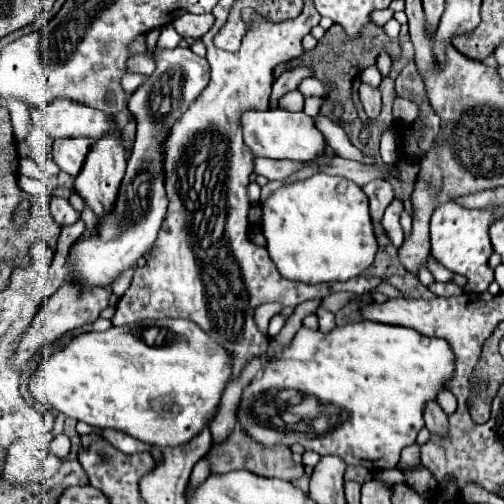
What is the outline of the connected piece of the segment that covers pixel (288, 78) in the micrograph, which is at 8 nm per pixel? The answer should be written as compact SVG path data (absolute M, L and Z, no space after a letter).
M299 66L299 68L295 68L295 70L283 72L283 74L279 76L279 80L275 80L275 84L273 84L269 108L277 108L279 98L281 98L283 94L291 92L291 90L297 90L299 82L301 82L303 78L309 78L311 74L313 74L313 72L311 72L311 68L307 68L307 66Z

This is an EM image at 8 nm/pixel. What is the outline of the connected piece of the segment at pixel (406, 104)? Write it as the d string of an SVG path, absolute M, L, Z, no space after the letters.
M396 97L393 102L392 114L395 120L411 124L418 116L418 107L408 99Z

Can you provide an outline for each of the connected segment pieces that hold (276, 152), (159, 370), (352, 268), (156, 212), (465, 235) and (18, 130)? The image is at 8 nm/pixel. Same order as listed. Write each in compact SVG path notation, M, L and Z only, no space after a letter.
M283 108L265 112L245 112L243 114L243 138L255 156L265 158L287 158L311 162L325 150L325 136L317 130L315 120L305 112L289 112Z
M145 320L131 326L113 326L107 332L85 332L49 356L31 378L33 396L55 410L97 428L113 428L141 442L167 448L187 444L199 436L219 408L221 394L231 380L233 356L191 320Z
M315 174L303 182L293 182L273 192L263 204L263 234L267 238L267 252L277 264L281 276L299 280L305 284L321 282L345 282L361 276L365 268L373 264L377 254L375 230L369 214L369 202L363 190L347 178L335 178L327 174Z
M155 48L153 60L155 72L131 94L131 100L127 100L127 110L137 120L137 138L127 160L127 172L121 182L115 208L99 222L97 236L81 238L71 250L71 276L85 288L109 288L123 270L135 268L137 260L145 256L157 240L169 204L165 194L163 146L169 136L169 128L173 128L209 82L207 60L195 56L189 48Z
M455 202L437 204L431 216L431 254L447 270L467 276L467 284L463 290L469 293L464 294L481 294L493 282L493 268L489 268L489 256L493 254L489 228L493 220L495 220L495 212L491 208L467 210Z
M5 102L5 106L11 112L11 120L13 120L13 132L17 138L25 138L31 130L31 112L29 108L25 108L23 102Z

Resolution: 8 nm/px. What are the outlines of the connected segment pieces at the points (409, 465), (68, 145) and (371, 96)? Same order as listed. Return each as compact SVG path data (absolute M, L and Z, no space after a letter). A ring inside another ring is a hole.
M413 444L413 446L409 446L409 448L405 448L405 450L401 452L401 460L399 460L397 468L399 468L401 472L407 472L407 470L415 470L415 468L419 468L419 466L421 466L419 446Z
M85 138L55 140L55 144L52 145L52 156L63 172L77 176L79 170L83 168L83 162L91 146L93 146L93 140L85 140Z
M361 84L359 96L361 96L361 104L363 104L363 110L365 110L369 122L373 122L381 112L381 92L379 92L379 88L371 88L367 84Z

